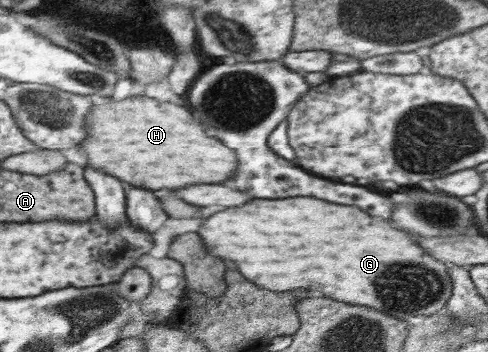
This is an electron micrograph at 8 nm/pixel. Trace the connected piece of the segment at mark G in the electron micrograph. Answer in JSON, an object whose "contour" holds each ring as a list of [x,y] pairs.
{"contour":[[[317,198],[251,200],[239,208],[225,208],[223,212],[211,214],[203,220],[197,234],[203,234],[203,242],[211,246],[211,254],[231,260],[239,270],[243,270],[243,276],[260,289],[283,292],[311,288],[319,290],[327,298],[345,304],[369,306],[385,312],[386,316],[407,322],[418,316],[434,320],[451,297],[452,280],[446,263],[427,254],[405,232],[393,228],[387,220],[373,218],[355,206],[335,206]]]}

